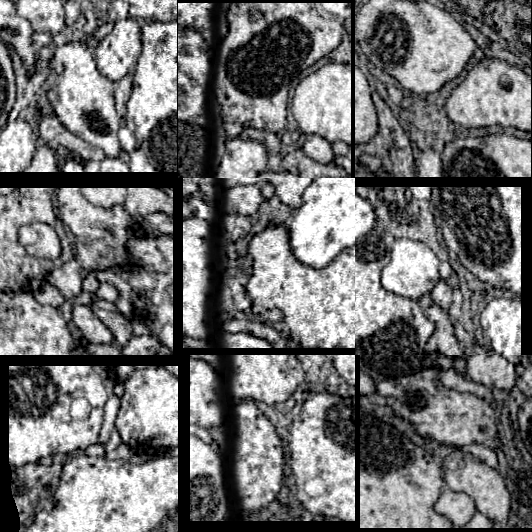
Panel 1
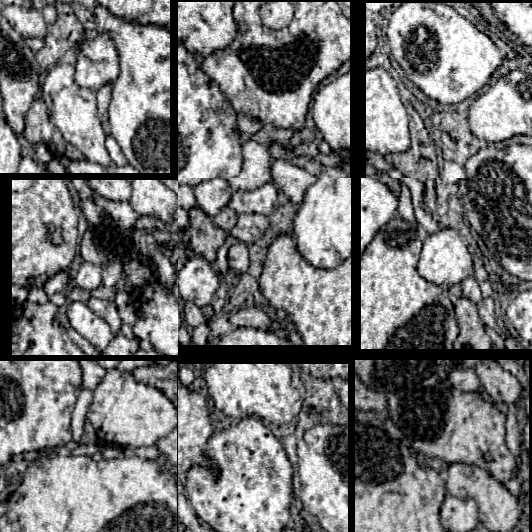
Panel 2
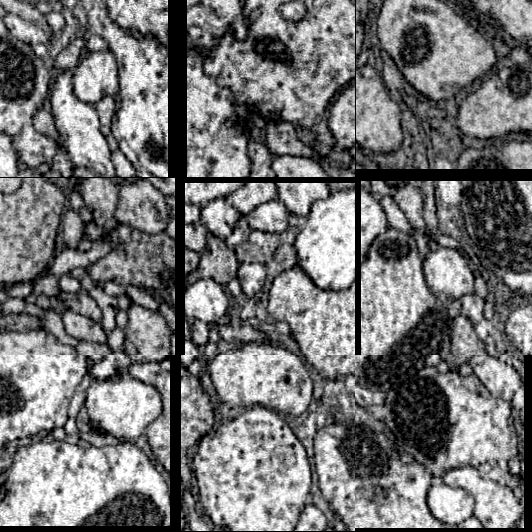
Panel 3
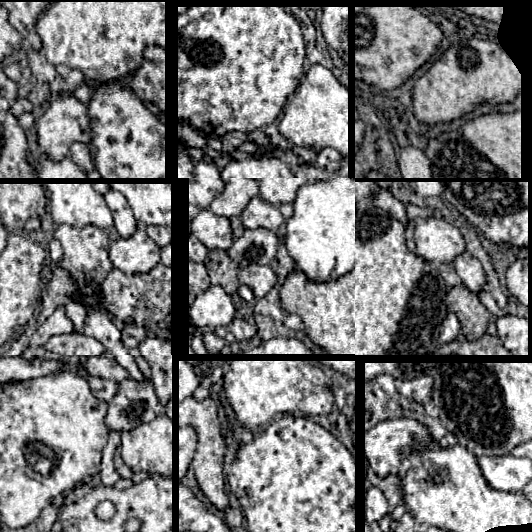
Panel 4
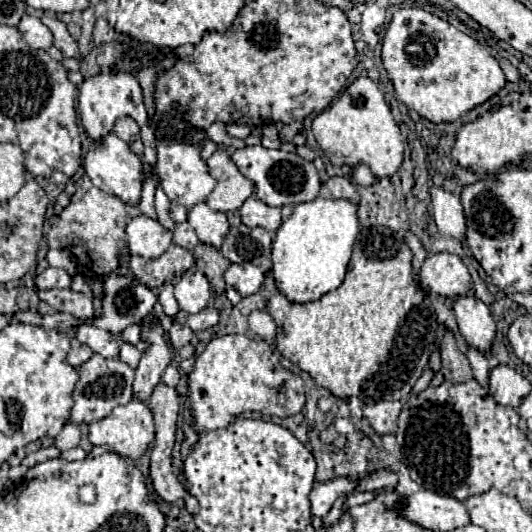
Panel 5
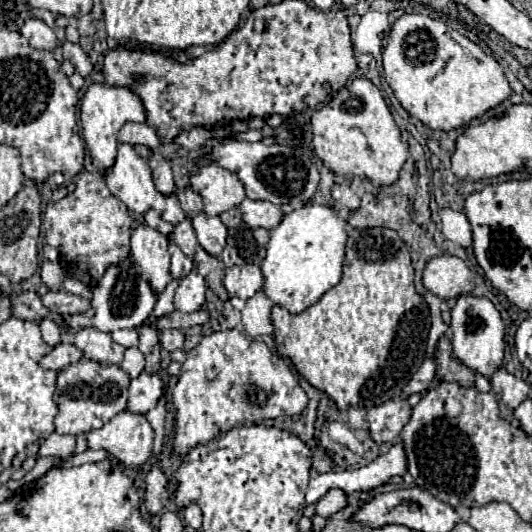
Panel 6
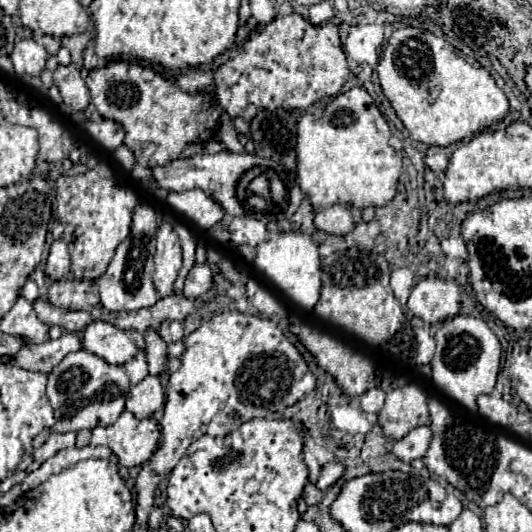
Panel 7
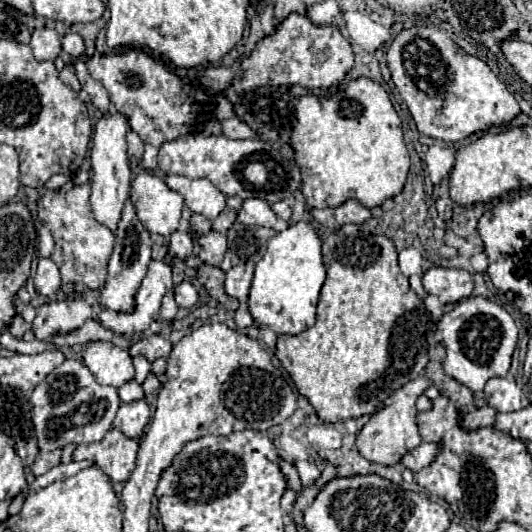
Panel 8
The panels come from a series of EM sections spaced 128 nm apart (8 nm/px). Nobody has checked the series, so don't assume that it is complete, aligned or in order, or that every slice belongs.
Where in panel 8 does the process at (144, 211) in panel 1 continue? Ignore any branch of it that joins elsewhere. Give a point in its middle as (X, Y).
(158, 282)

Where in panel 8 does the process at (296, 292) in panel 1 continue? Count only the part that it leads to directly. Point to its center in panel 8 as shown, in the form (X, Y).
(371, 336)

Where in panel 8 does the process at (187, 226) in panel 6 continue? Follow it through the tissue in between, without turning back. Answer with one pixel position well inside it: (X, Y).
(181, 244)

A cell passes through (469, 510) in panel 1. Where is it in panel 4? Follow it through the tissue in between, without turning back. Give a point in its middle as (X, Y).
(509, 474)

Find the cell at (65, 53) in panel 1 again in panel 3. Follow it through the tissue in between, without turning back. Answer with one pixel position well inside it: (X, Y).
(77, 122)

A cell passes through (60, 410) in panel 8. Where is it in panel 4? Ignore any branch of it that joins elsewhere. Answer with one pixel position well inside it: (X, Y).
(137, 402)

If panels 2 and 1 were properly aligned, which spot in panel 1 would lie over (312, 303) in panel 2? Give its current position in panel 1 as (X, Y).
(299, 308)

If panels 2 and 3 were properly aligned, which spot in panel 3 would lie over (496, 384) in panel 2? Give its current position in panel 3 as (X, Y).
(491, 375)

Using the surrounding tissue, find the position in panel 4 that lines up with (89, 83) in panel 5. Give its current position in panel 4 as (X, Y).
(42, 125)

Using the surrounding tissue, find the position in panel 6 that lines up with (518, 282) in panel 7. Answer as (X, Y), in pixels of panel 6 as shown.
(528, 267)

